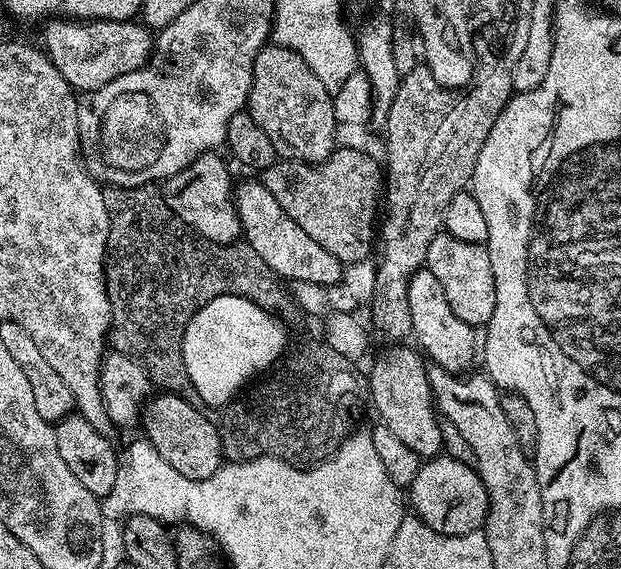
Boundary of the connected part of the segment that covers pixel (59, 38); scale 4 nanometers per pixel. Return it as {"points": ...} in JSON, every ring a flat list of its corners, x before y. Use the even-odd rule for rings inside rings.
{"points":[[53,17,44,25,43,47,72,90,84,93,103,87,121,75,143,68,152,52,151,31,139,21,81,21]]}

